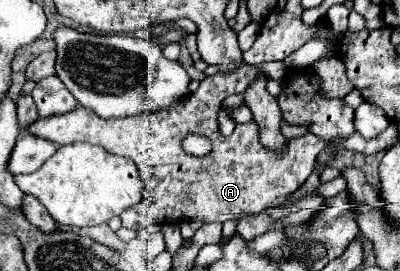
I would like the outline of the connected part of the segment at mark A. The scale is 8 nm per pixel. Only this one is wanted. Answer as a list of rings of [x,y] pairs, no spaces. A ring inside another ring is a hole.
[[[240,66],[234,72],[218,72],[200,82],[200,88],[186,96],[184,102],[174,104],[166,112],[150,112],[116,120],[102,120],[88,108],[78,106],[74,112],[62,116],[50,116],[36,120],[28,132],[42,136],[58,146],[72,142],[90,142],[114,152],[118,156],[132,158],[138,166],[144,182],[144,200],[128,208],[122,218],[126,228],[138,230],[148,224],[174,224],[188,218],[200,218],[200,222],[218,222],[240,218],[246,214],[258,214],[266,210],[276,198],[294,194],[310,176],[318,152],[326,146],[318,136],[306,132],[300,138],[288,138],[284,152],[274,152],[262,146],[260,130],[256,122],[236,124],[232,136],[224,138],[218,132],[216,112],[230,94],[244,94],[248,84],[262,74],[254,66]],[[188,134],[206,136],[212,142],[212,150],[206,156],[192,156],[182,150],[182,140]]]

